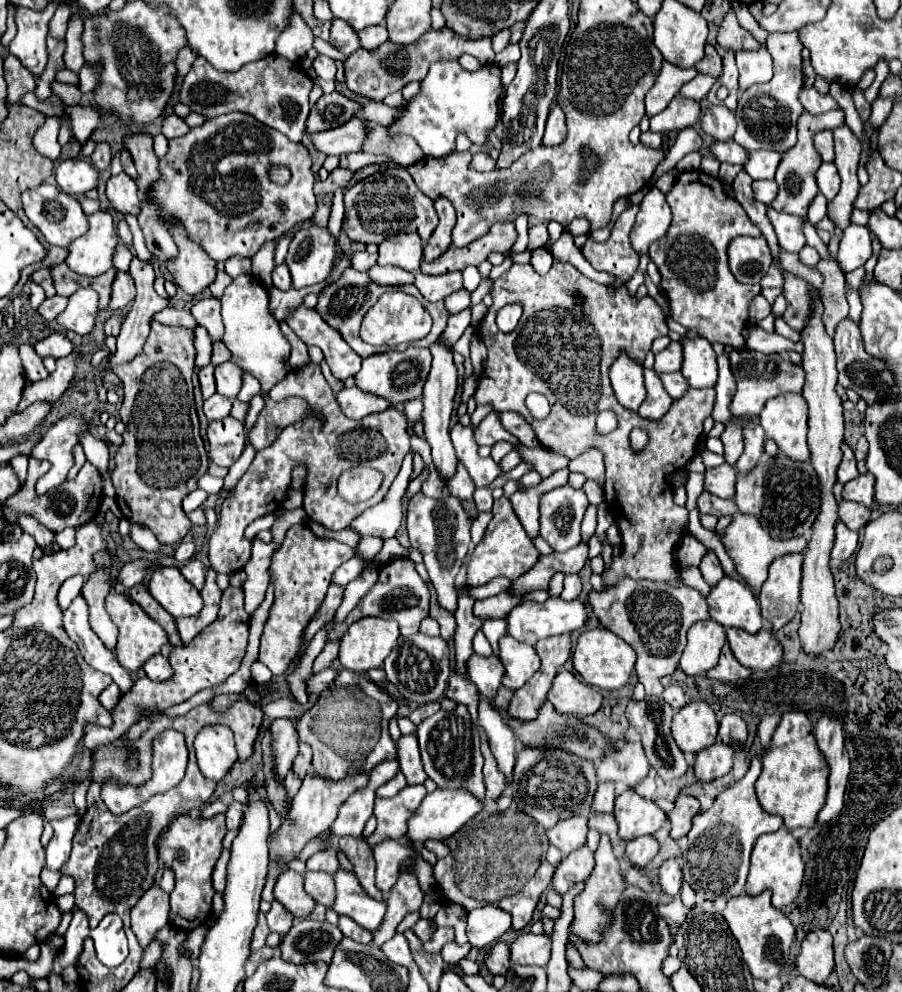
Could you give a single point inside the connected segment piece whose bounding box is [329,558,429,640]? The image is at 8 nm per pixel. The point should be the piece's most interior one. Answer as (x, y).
(400, 594)

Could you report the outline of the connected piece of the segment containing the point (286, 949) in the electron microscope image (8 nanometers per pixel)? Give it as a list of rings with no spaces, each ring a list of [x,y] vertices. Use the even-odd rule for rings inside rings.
[[[301,920],[297,926],[283,936],[281,952],[283,958],[295,964],[315,962],[315,960],[331,960],[335,946],[343,940],[343,934],[337,926],[329,922],[315,922],[315,920]]]

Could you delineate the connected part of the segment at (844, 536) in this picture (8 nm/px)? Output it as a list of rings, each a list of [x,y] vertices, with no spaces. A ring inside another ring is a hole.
[[[841,520],[835,526],[835,546],[831,550],[831,560],[835,564],[847,560],[857,550],[857,532],[849,530]]]

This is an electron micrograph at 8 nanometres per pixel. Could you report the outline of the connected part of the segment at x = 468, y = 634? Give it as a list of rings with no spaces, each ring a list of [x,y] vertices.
[[[465,582],[459,592],[459,608],[455,610],[455,620],[457,620],[457,630],[455,630],[455,666],[461,674],[465,674],[465,662],[473,654],[471,640],[475,632],[481,628],[481,618],[473,614],[473,598],[469,596],[471,586]]]

